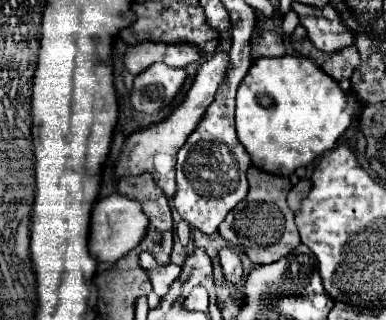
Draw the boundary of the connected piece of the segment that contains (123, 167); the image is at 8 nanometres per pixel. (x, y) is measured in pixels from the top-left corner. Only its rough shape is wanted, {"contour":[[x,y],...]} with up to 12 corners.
{"contour":[[207,57],[169,119],[133,133],[115,175],[151,173],[175,195],[175,153],[211,105],[229,65]]}

